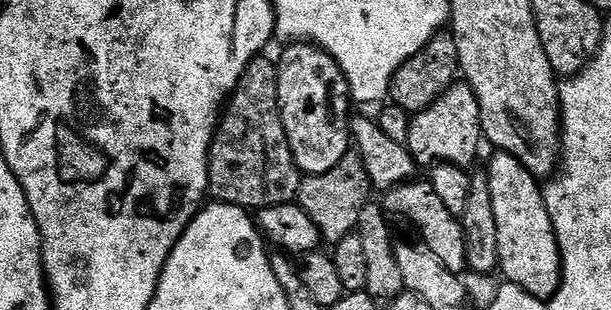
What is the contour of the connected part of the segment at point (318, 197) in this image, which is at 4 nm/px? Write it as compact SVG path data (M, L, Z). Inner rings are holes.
M351 150L324 174L306 176L298 188L296 203L302 207L304 214L312 218L312 222L320 230L323 241L333 246L340 242L340 238L355 235L360 214L366 204L371 203L372 189L368 170L364 170L364 162L357 152Z

